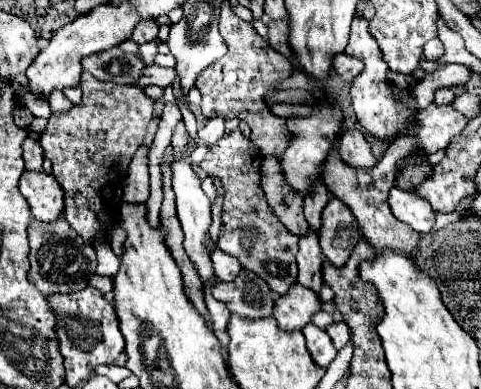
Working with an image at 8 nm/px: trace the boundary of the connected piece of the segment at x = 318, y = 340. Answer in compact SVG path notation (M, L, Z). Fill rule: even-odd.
M308 323L304 329L302 329L304 337L306 337L306 345L308 345L308 351L312 355L312 359L320 365L320 367L328 367L334 357L336 357L336 349L334 345L330 343L330 337L324 329L318 329L314 327L312 323Z

